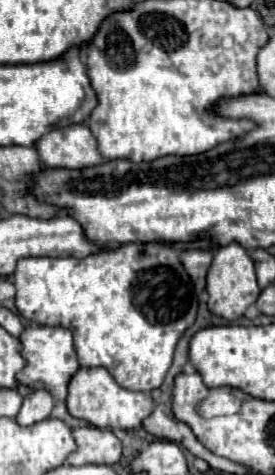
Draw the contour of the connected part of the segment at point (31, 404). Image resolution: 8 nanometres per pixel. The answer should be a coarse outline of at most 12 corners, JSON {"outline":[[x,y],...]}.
{"outline":[[31,391],[17,413],[19,425],[33,425],[51,415],[53,397]]}

